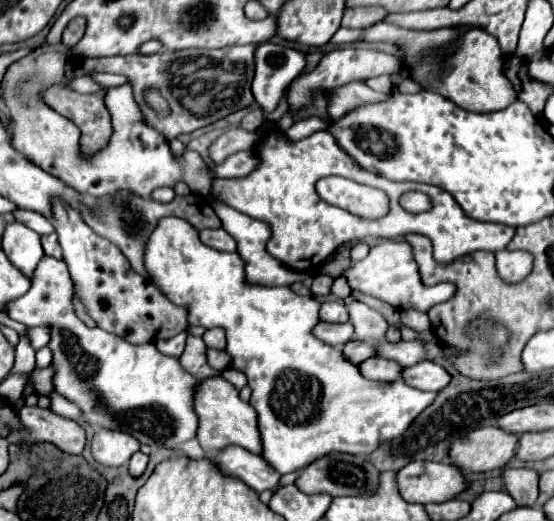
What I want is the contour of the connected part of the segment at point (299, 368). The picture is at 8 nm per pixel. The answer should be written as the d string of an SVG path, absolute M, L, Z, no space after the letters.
M164 218L160 220L160 224L156 226L156 230L152 232L148 244L146 244L146 254L144 254L144 264L152 276L152 282L162 290L162 294L172 300L174 304L178 306L188 306L188 322L192 326L204 326L204 328L216 328L216 326L222 326L226 328L226 352L230 354L232 358L232 368L240 370L246 374L248 378L248 386L252 388L252 398L250 398L250 404L256 408L258 412L258 426L260 426L260 436L262 436L262 446L264 446L264 460L270 460L270 464L280 472L280 474L290 474L290 472L298 472L306 466L310 466L312 462L316 462L318 458L330 454L330 452L342 452L342 454L364 454L368 456L370 452L374 452L382 442L390 442L394 438L400 438L408 428L410 424L436 400L436 392L422 392L422 390L416 390L408 384L404 384L402 380L396 380L396 382L372 382L368 378L364 378L360 374L360 368L356 364L352 364L340 348L336 346L330 346L322 340L318 340L312 330L314 326L320 322L320 316L318 316L318 310L320 310L320 302L314 298L314 296L298 296L294 294L288 286L276 286L276 288L260 288L260 286L250 286L244 282L244 266L242 266L242 260L240 256L234 252L220 252L220 250L214 250L206 244L200 242L198 238L198 230L188 224L186 220L182 218Z

